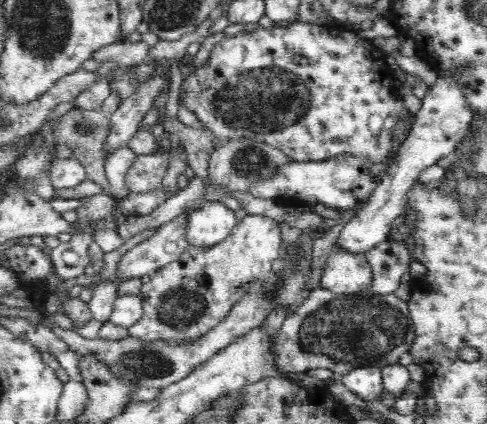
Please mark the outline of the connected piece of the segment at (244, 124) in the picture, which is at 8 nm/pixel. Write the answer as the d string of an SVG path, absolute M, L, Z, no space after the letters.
M290 22L287 27L272 26L263 28L259 26L250 32L244 31L235 36L229 36L217 43L213 48L209 61L191 70L190 74L183 80L181 88L186 91L184 107L197 116L198 121L204 123L212 132L219 144L228 143L233 139L251 139L265 142L280 151L283 151L292 162L328 162L328 159L337 157L365 158L366 163L372 165L383 163L389 157L389 151L393 149L393 127L401 121L401 113L406 105L403 99L396 99L395 93L398 78L385 61L386 54L375 47L371 40L363 39L357 35L356 30L347 30L342 25L317 25L314 23Z

